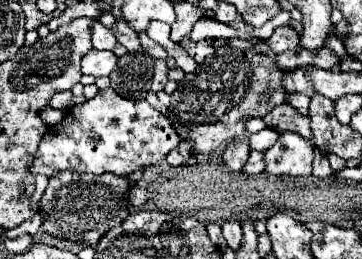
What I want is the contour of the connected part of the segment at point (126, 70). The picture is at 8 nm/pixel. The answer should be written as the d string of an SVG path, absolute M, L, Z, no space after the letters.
M145 47L119 57L117 69L109 75L111 89L125 99L141 101L151 91L155 59L147 55Z

